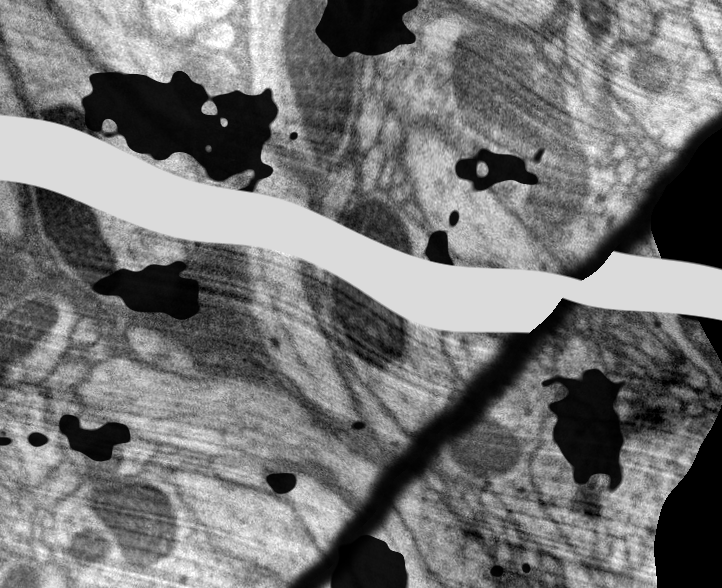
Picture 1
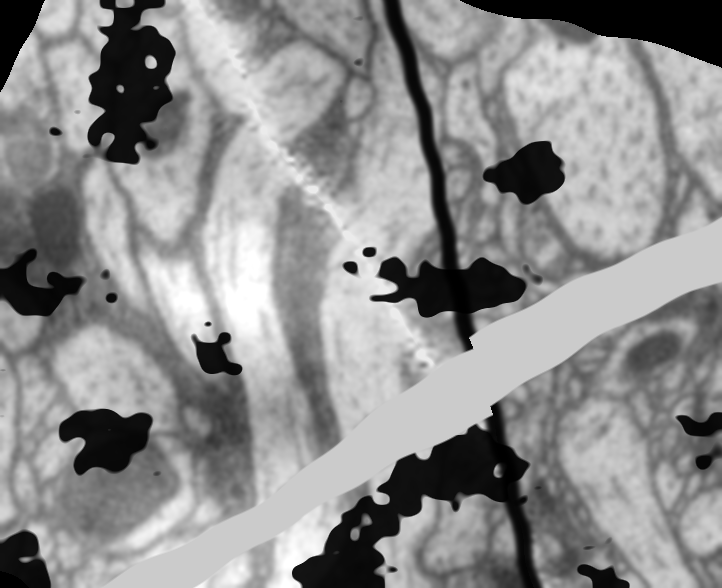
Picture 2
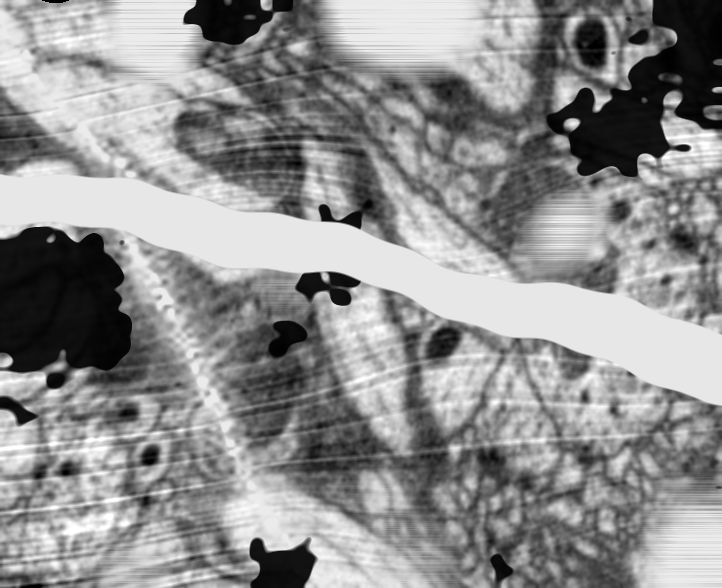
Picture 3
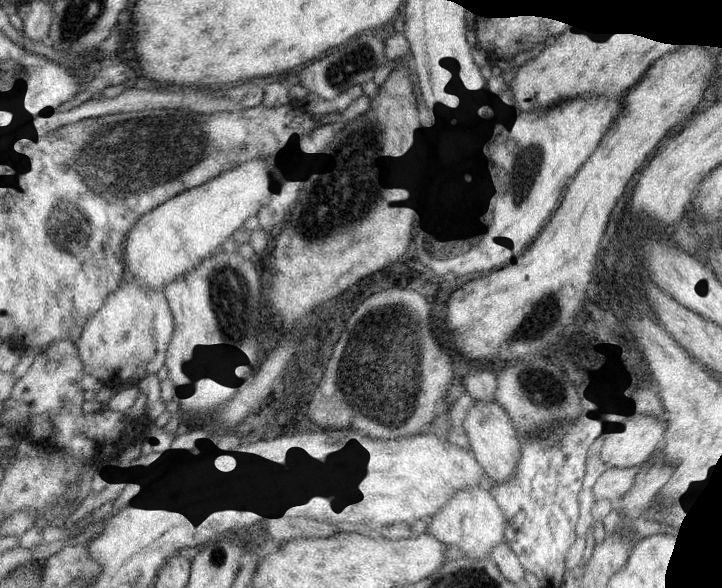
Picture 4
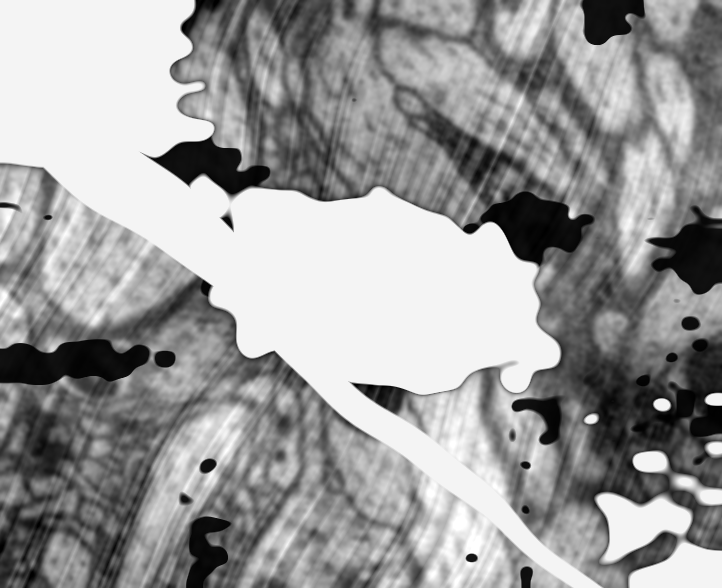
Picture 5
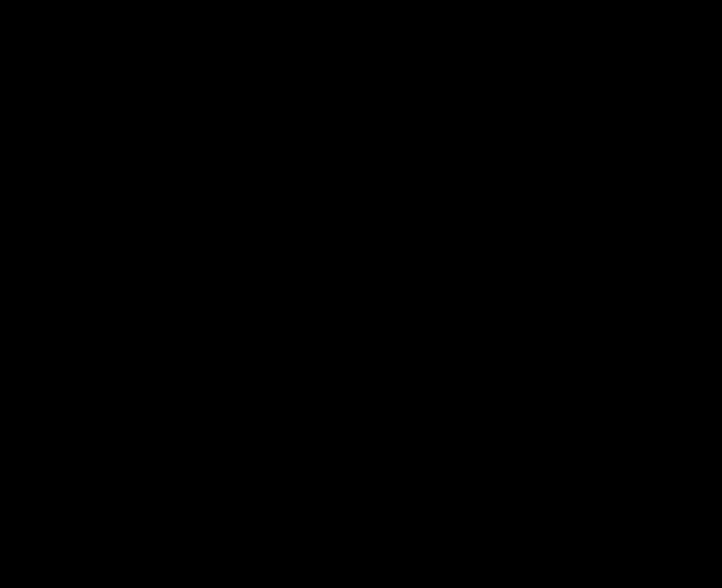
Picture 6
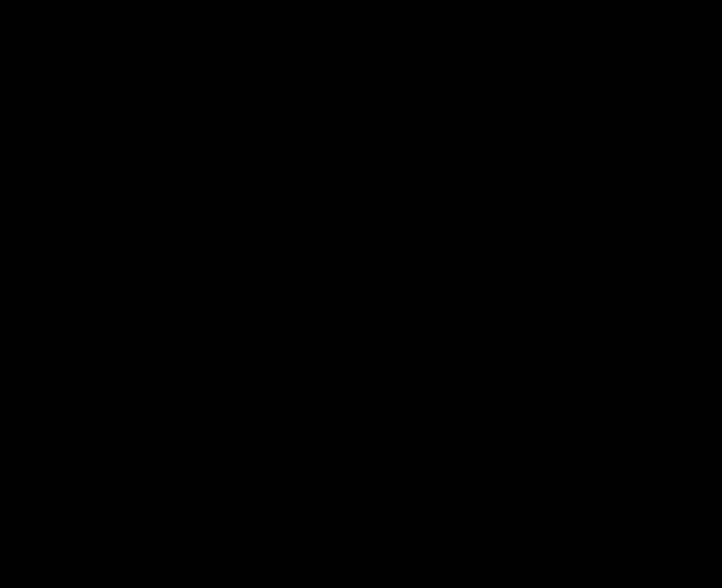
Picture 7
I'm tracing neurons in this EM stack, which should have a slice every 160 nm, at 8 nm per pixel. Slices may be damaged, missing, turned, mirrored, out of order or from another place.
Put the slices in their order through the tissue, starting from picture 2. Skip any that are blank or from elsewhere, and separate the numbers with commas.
2, 5, 1, 4, 3

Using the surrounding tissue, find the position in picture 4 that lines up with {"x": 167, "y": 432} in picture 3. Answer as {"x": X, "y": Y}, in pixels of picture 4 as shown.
{"x": 471, "y": 382}

